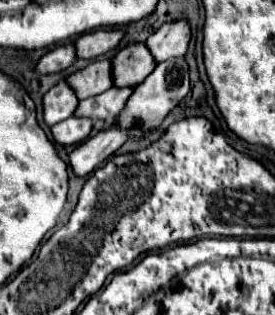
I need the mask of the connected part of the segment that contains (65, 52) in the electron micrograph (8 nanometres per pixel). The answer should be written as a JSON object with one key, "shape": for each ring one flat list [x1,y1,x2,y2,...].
{"shape":[[74,45,54,47,54,49,50,49,44,57,40,57,40,61,36,63,36,73,40,73,40,75,60,73,60,71,68,69,74,59,76,59,76,55,74,55]]}

